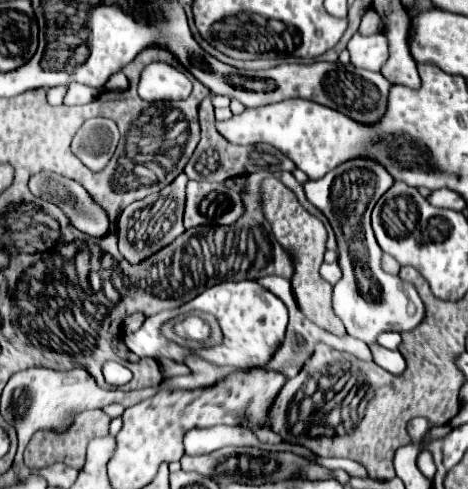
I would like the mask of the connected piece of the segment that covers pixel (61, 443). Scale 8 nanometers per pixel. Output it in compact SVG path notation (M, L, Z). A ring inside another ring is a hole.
M85 411L83 415L77 415L77 419L73 421L73 427L69 427L69 431L65 435L53 435L51 431L39 431L37 435L33 435L33 439L29 441L27 449L25 449L25 465L31 471L37 471L41 467L53 465L55 461L63 461L71 467L81 469L85 465L85 451L87 445L93 437L105 437L109 433L109 423L111 417L103 411Z

